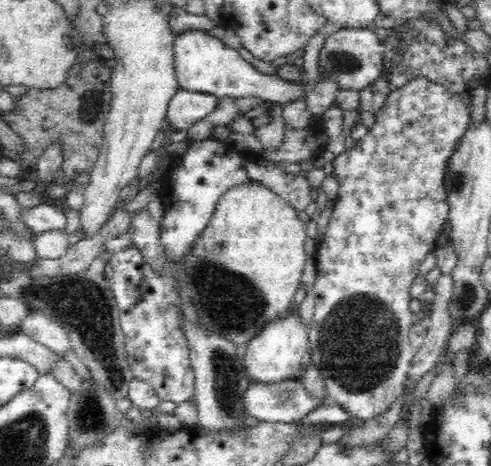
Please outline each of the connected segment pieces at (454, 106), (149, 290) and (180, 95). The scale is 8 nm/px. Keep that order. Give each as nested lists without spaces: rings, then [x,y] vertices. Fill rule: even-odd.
[[[413,74],[400,88],[391,90],[388,96],[384,98],[382,106],[374,112],[374,122],[368,126],[364,138],[357,140],[356,145],[350,150],[345,150],[336,155],[333,161],[334,172],[339,182],[339,192],[335,199],[334,210],[331,212],[328,226],[326,226],[322,238],[317,241],[319,243],[315,246],[315,261],[313,262],[315,277],[312,282],[315,304],[314,312],[310,316],[308,330],[308,358],[311,366],[314,366],[322,377],[328,399],[340,403],[346,409],[346,412],[349,412],[352,421],[359,425],[380,418],[381,412],[388,412],[396,404],[396,400],[398,400],[398,396],[400,396],[404,387],[403,382],[409,374],[412,357],[415,354],[408,339],[409,330],[413,326],[411,321],[413,313],[410,312],[410,300],[412,300],[410,290],[412,290],[414,279],[420,274],[420,268],[422,268],[422,262],[424,262],[426,254],[435,248],[437,237],[441,234],[443,224],[447,220],[447,206],[444,191],[441,187],[443,162],[470,118],[472,96],[469,94],[458,95],[460,101],[455,102],[451,99],[452,95],[446,91],[446,88],[432,81],[428,75]]]
[[[132,244],[120,252],[114,252],[112,259],[114,275],[109,280],[112,290],[120,309],[120,320],[125,340],[125,351],[127,363],[134,375],[149,382],[153,393],[159,402],[174,402],[174,404],[184,404],[194,399],[195,394],[195,374],[189,361],[189,350],[184,342],[184,337],[178,328],[177,316],[171,306],[173,298],[178,296],[171,275],[168,278],[158,278],[144,262],[141,252]]]
[[[178,87],[164,109],[163,122],[175,131],[187,130],[197,120],[208,114],[218,98],[206,92]]]

